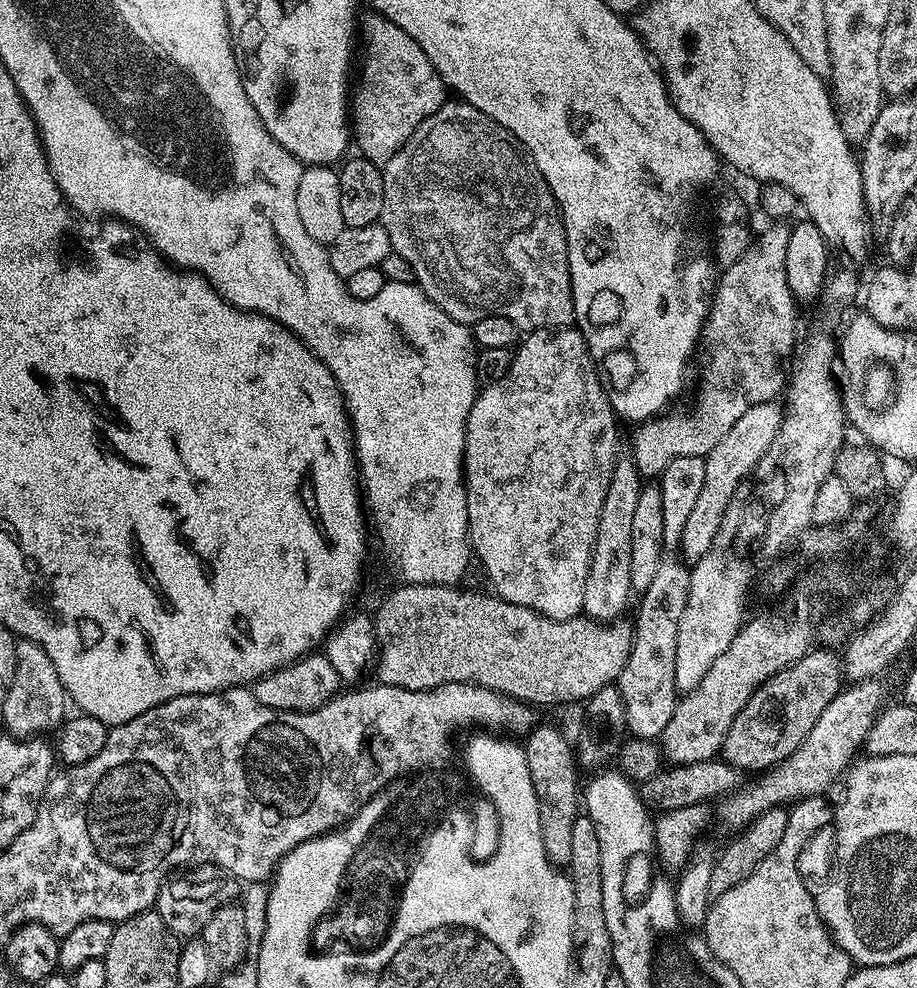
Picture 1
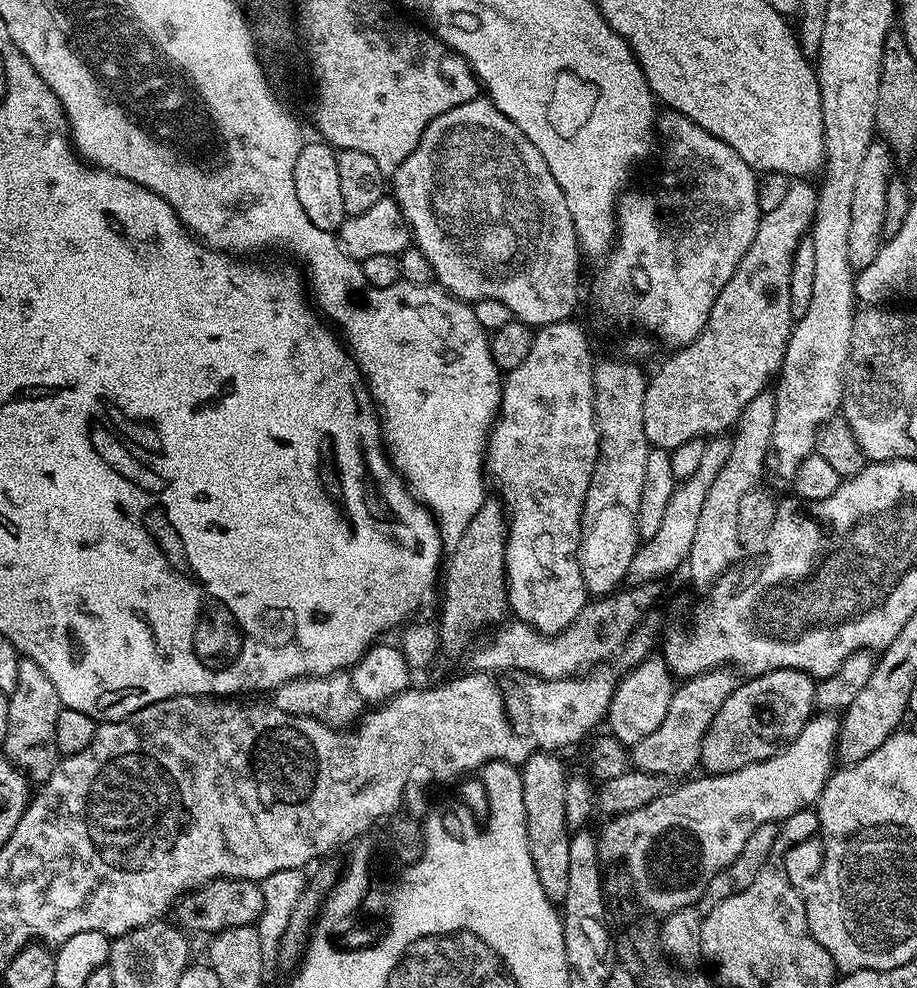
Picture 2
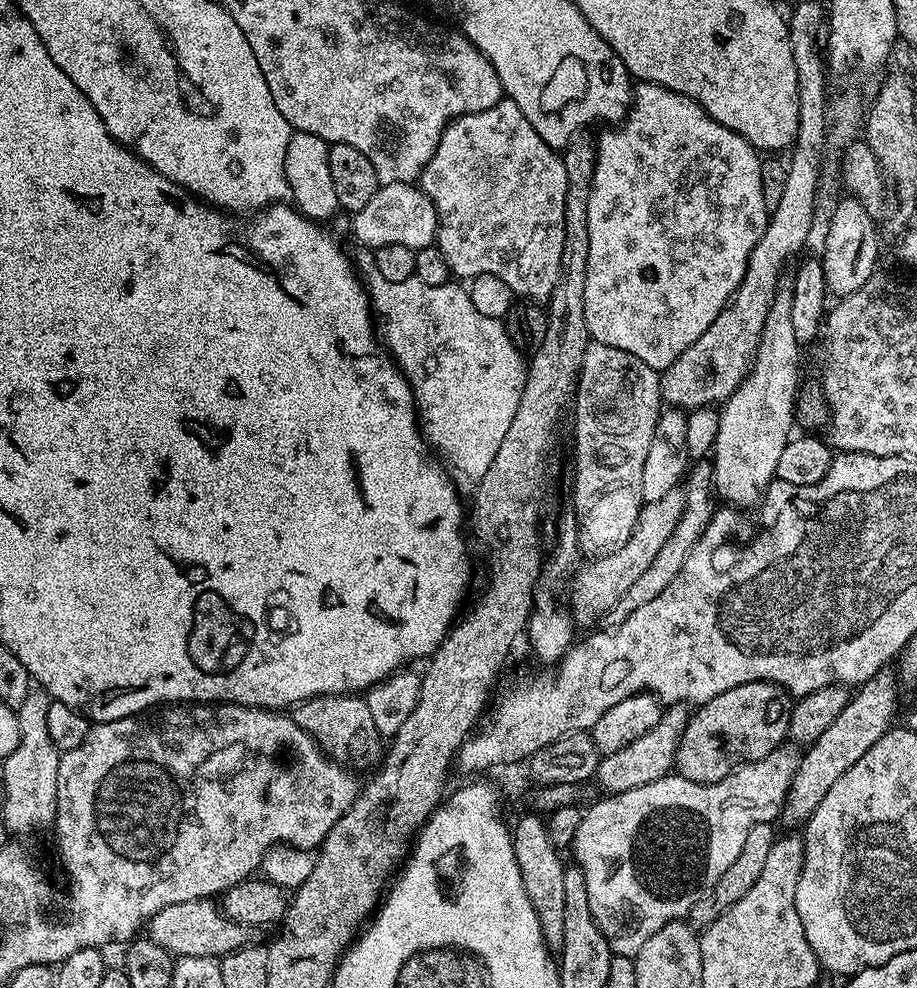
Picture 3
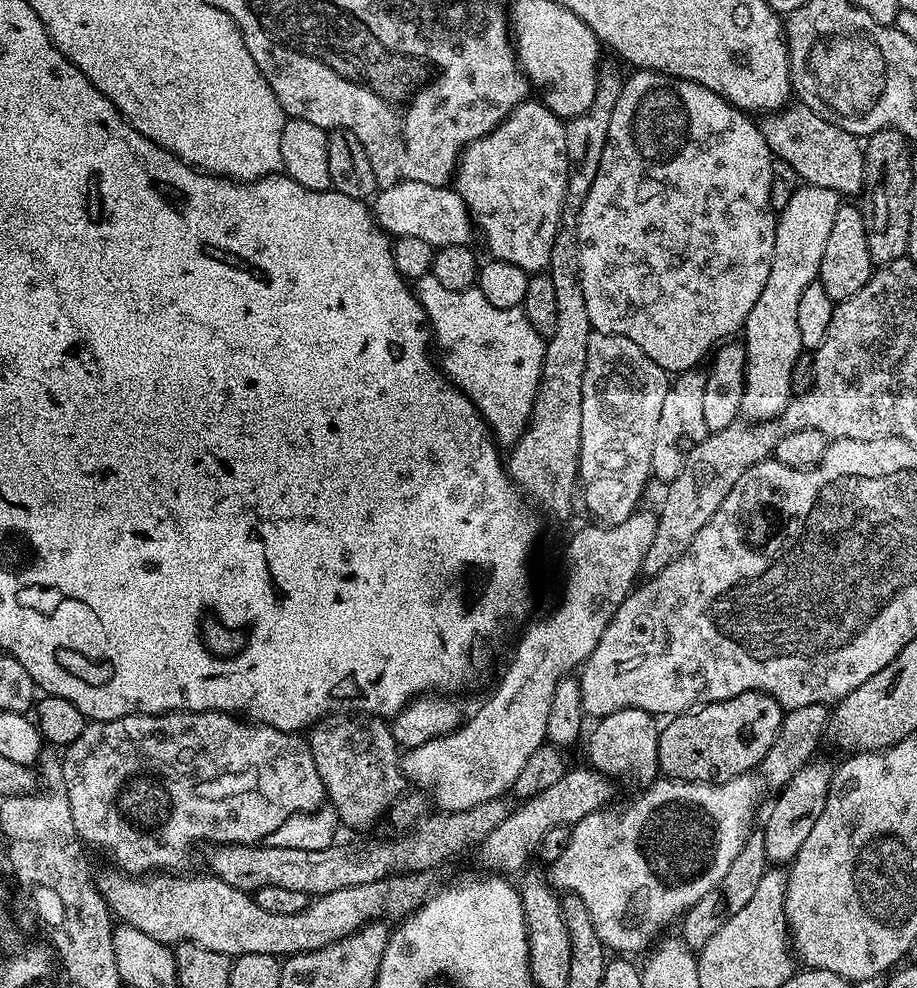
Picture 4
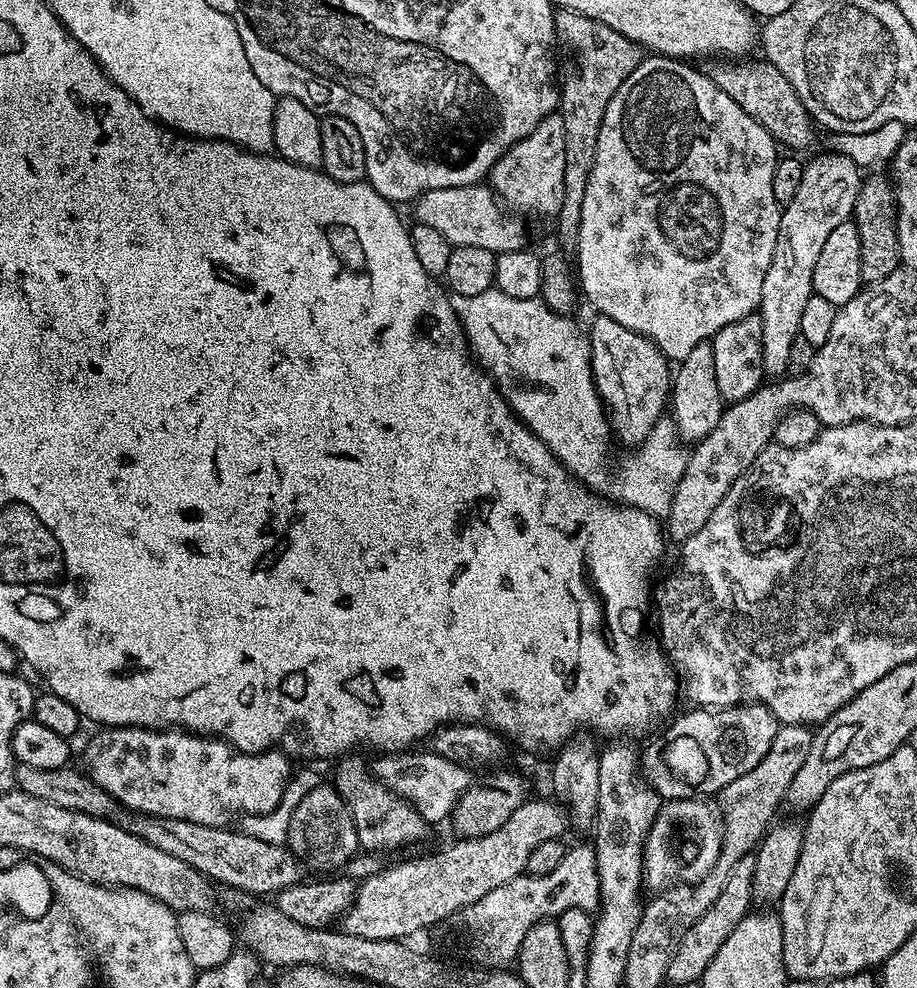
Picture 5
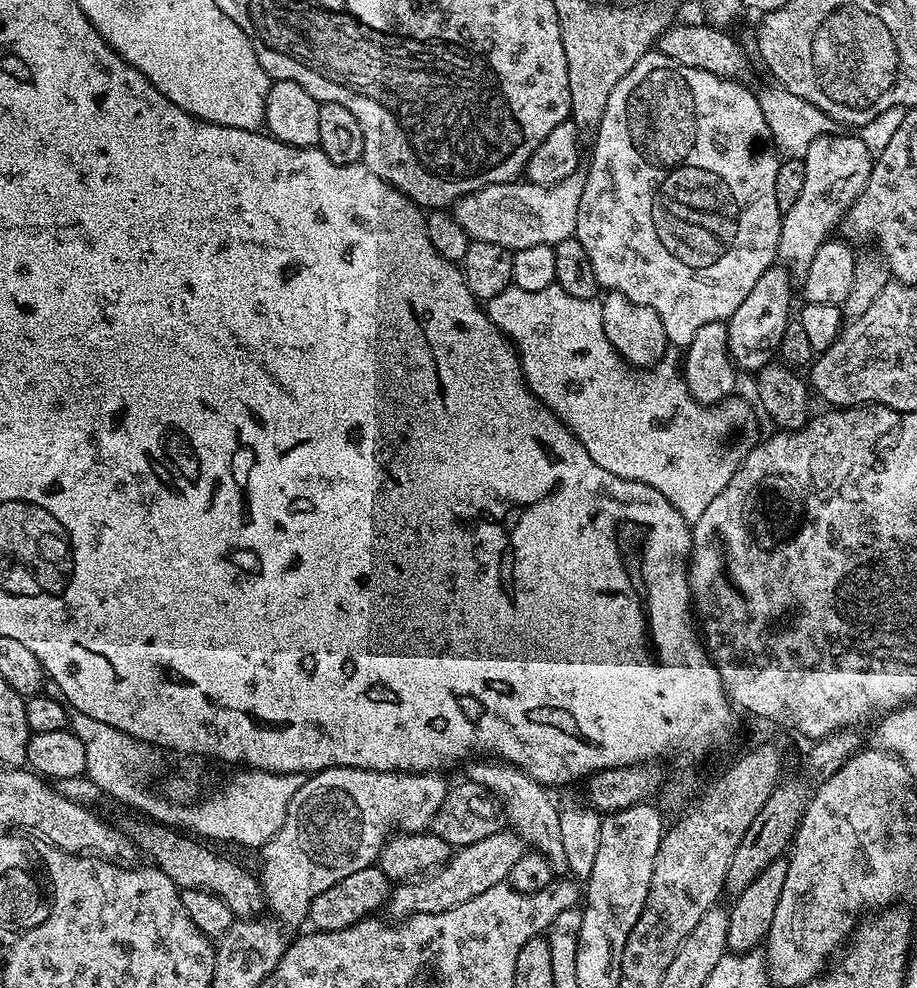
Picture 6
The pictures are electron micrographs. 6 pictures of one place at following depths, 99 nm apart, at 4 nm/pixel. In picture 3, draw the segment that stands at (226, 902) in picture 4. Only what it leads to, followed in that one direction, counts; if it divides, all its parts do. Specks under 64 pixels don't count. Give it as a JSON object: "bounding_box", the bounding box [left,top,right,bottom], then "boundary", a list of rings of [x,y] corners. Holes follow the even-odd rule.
{"bounding_box":[146,899,250,958],"boundary":[[[211,899],[191,900],[158,910],[148,919],[146,925],[147,939],[158,942],[158,946],[172,953],[173,957],[193,956],[194,958],[223,958],[234,950],[245,947],[250,940],[249,929],[231,920]]]}

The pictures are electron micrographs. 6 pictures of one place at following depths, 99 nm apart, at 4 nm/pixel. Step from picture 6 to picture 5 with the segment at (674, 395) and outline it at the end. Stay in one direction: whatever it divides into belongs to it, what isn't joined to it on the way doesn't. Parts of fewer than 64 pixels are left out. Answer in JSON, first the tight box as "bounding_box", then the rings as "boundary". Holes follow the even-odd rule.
{"bounding_box":[454,286,689,518],"boundary":[[[495,286],[482,294],[456,296],[454,307],[468,337],[471,355],[492,377],[493,384],[512,408],[512,413],[524,421],[524,425],[581,484],[593,493],[604,494],[608,488],[610,417],[592,380],[592,348],[588,345],[587,335],[582,328],[580,332],[575,324],[575,319],[550,310],[539,298],[510,298]],[[662,418],[644,439],[644,443],[635,449],[633,456],[628,456],[620,464],[616,477],[612,480],[612,492],[617,501],[626,503],[631,508],[642,510],[657,518],[667,517],[678,482],[682,482],[688,465],[689,453],[684,452],[685,445],[680,439],[675,423]]]}

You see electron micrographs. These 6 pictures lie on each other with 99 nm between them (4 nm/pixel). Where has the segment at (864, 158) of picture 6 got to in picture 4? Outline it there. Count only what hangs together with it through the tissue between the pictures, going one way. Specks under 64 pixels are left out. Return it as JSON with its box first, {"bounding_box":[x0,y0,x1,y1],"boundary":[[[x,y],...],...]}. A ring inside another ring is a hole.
{"bounding_box":[740,184,841,421],"boundary":[[[804,184],[796,189],[794,198],[779,209],[770,278],[766,278],[766,286],[762,286],[762,294],[758,294],[758,302],[754,302],[754,310],[750,310],[742,329],[746,370],[740,416],[745,421],[773,420],[793,397],[790,370],[794,370],[794,362],[798,362],[801,352],[805,351],[798,334],[798,302],[806,286],[817,283],[822,253],[841,203],[840,193]]]}

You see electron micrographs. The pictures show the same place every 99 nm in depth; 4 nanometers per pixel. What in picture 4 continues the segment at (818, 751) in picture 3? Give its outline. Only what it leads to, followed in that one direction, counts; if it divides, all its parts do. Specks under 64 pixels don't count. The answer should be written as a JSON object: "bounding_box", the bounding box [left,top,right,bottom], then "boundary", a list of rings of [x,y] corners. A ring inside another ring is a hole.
{"bounding_box":[762,758,833,866],"boundary":[[[813,758],[794,774],[792,781],[775,793],[776,801],[764,820],[762,831],[766,842],[766,858],[773,865],[788,866],[795,860],[798,850],[806,843],[806,837],[810,834],[814,822],[822,815],[822,809],[826,807],[828,787],[832,785],[833,765],[828,765],[821,758]]]}

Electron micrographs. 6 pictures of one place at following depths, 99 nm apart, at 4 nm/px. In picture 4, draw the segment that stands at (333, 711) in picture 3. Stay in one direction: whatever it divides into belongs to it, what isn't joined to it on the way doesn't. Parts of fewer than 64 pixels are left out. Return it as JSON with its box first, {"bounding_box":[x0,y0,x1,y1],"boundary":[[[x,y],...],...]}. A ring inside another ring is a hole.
{"bounding_box":[306,714,406,829],"boundary":[[[336,714],[313,724],[306,739],[318,778],[322,778],[327,803],[338,812],[345,829],[370,827],[405,795],[406,781],[404,771],[400,769],[402,752],[387,719],[363,714]]]}

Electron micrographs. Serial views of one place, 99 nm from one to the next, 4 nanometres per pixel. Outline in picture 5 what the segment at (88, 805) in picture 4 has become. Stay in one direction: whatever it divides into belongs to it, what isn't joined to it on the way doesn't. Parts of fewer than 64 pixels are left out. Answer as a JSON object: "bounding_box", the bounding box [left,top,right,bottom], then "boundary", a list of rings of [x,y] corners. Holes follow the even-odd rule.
{"bounding_box":[84,727,294,828],"boundary":[[[105,727],[92,741],[88,744],[88,749],[84,752],[84,760],[88,763],[86,774],[98,786],[102,786],[102,790],[106,790],[106,794],[112,796],[113,801],[121,809],[128,812],[145,812],[151,816],[161,816],[162,818],[180,818],[186,822],[202,822],[206,826],[214,826],[222,828],[231,825],[232,819],[243,818],[250,815],[266,815],[268,812],[274,811],[279,806],[280,800],[283,798],[283,792],[286,790],[288,780],[294,775],[292,769],[293,761],[289,759],[283,751],[269,750],[266,752],[240,752],[237,748],[233,748],[227,740],[219,739],[215,736],[201,736],[198,732],[189,732],[174,728],[110,728]]]}

